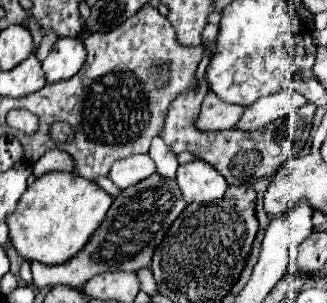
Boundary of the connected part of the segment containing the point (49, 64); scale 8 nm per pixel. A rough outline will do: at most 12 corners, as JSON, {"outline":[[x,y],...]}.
{"outline":[[61,37],[43,71],[47,83],[71,79],[85,63],[83,37]]}

